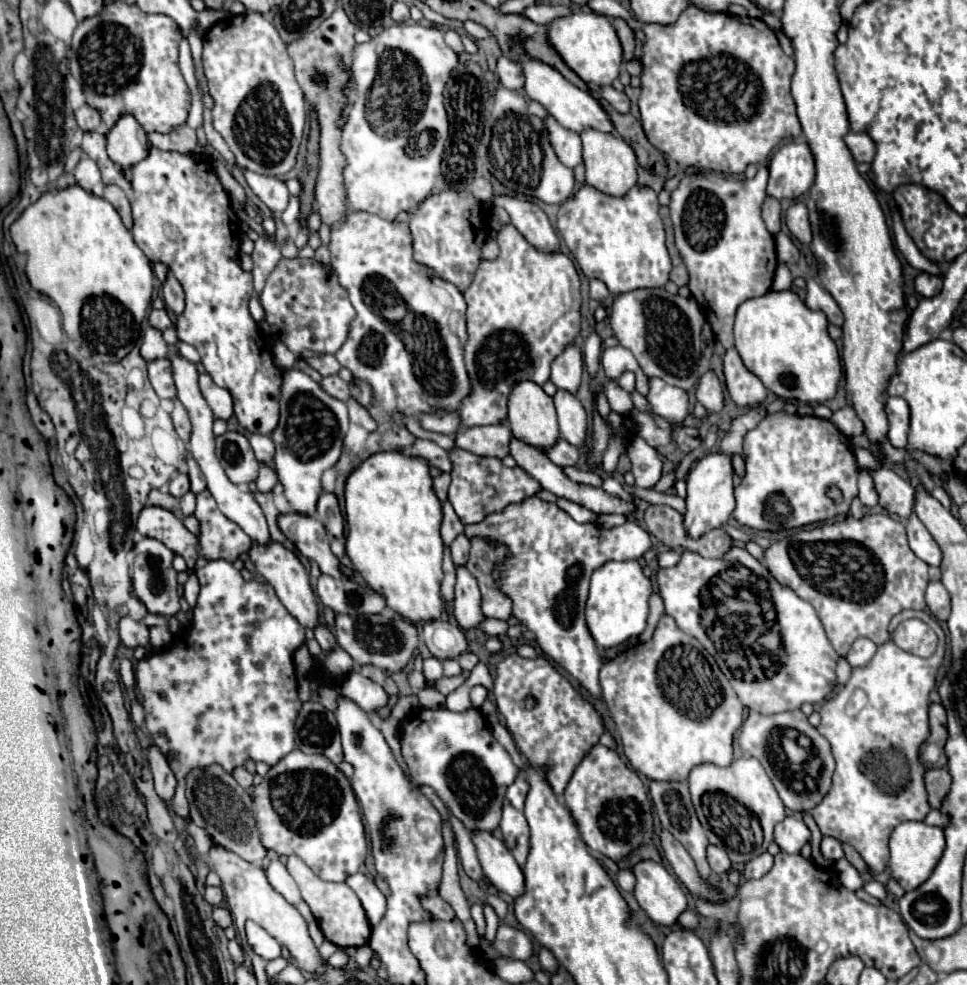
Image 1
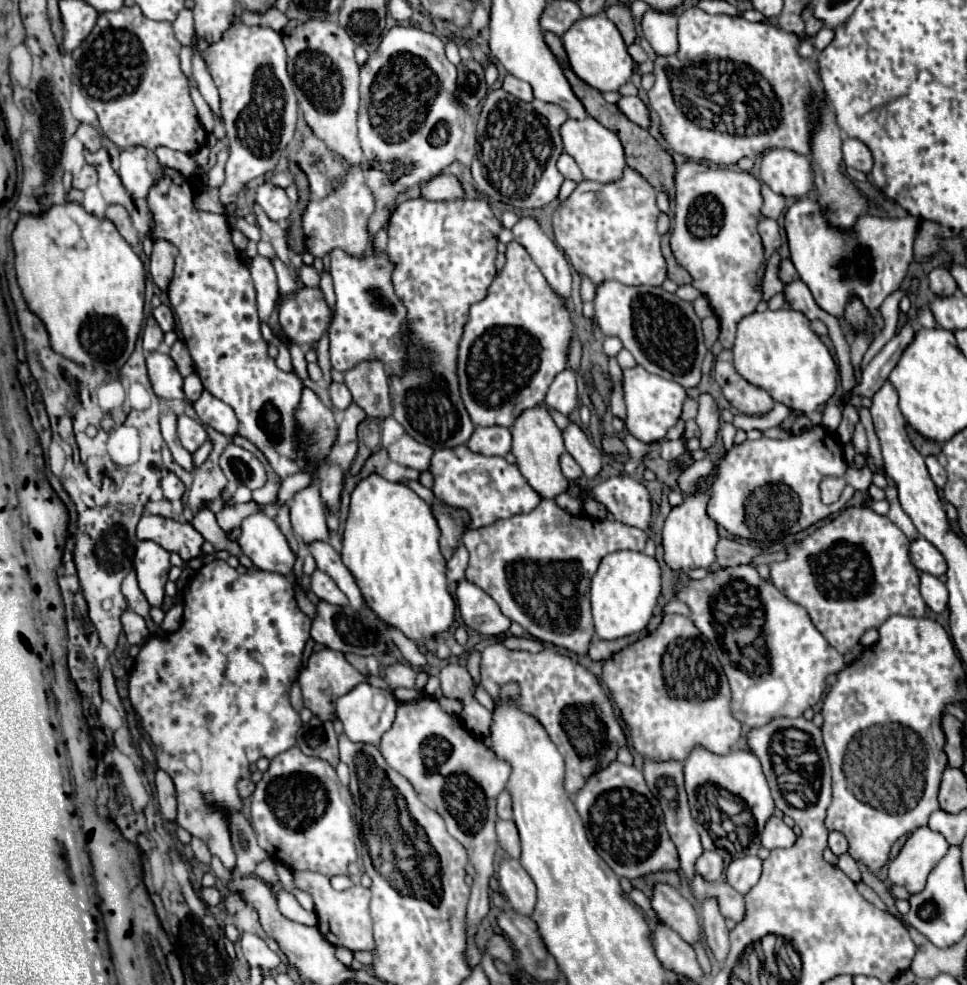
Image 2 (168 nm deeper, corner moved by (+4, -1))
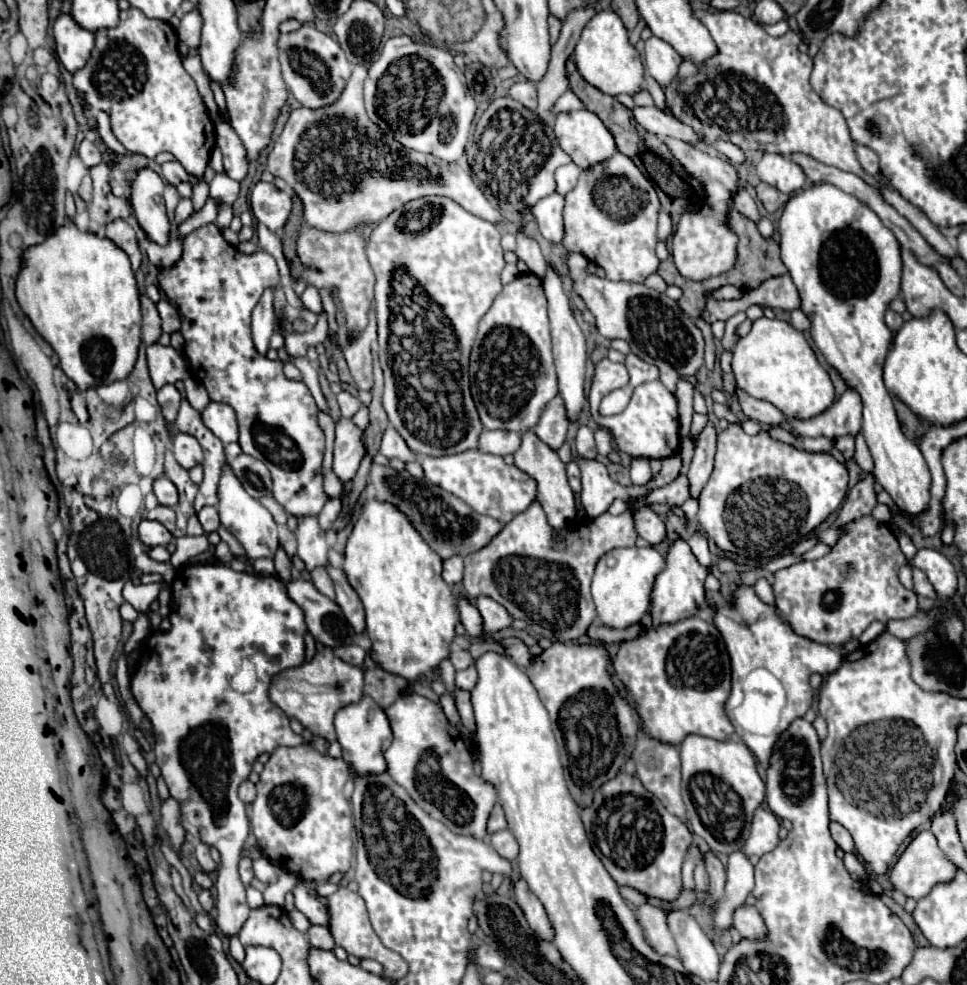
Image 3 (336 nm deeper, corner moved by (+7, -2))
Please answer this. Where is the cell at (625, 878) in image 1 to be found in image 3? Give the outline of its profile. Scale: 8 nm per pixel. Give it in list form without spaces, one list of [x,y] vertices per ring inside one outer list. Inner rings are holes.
[[[641,904],[635,914],[637,914],[637,920],[645,932],[645,940],[649,942],[651,948],[659,954],[679,958],[679,952],[675,950],[673,934],[667,926],[667,920],[665,920],[665,910],[655,908],[651,904]]]

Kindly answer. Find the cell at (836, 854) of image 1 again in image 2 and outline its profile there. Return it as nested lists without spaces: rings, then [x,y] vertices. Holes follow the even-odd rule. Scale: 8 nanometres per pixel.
[[[830,831],[828,847],[830,847],[836,855],[842,855],[842,853],[846,853],[846,851],[848,851],[848,839],[846,839],[840,831]]]

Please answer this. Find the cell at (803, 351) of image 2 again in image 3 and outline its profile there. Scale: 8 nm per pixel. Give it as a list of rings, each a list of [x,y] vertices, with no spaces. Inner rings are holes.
[[[763,316],[753,322],[753,328],[747,336],[739,338],[733,348],[733,374],[737,386],[743,388],[749,396],[767,400],[785,416],[801,420],[825,412],[835,398],[831,378],[819,364],[805,336],[789,322],[779,318],[769,320]]]

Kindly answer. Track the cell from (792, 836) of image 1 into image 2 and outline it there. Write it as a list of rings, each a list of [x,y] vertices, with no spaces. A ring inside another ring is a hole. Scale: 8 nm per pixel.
[[[770,817],[764,825],[762,831],[762,847],[766,849],[778,849],[778,847],[792,847],[796,841],[794,831],[780,819],[780,817]]]

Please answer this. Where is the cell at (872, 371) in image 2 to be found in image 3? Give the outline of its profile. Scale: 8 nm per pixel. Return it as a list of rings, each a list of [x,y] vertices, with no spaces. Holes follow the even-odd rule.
[[[847,388],[845,394],[833,402],[829,410],[823,414],[809,418],[809,420],[797,420],[797,418],[785,418],[785,422],[791,426],[791,430],[797,436],[827,436],[831,440],[851,434],[855,436],[861,428],[861,398],[859,392],[853,388]]]

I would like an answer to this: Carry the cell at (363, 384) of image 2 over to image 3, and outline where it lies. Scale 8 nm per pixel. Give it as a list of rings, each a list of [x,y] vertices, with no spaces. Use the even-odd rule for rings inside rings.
[[[374,307],[369,312],[369,324],[363,334],[345,348],[345,360],[349,364],[351,376],[357,390],[369,392],[373,388],[373,354],[371,346],[377,340],[376,312]]]

